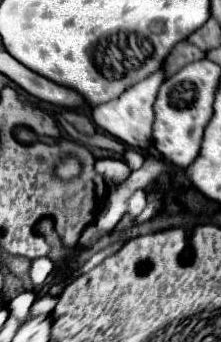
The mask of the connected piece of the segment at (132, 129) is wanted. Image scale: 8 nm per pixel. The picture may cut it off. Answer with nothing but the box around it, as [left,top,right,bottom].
[92,68,166,148]

